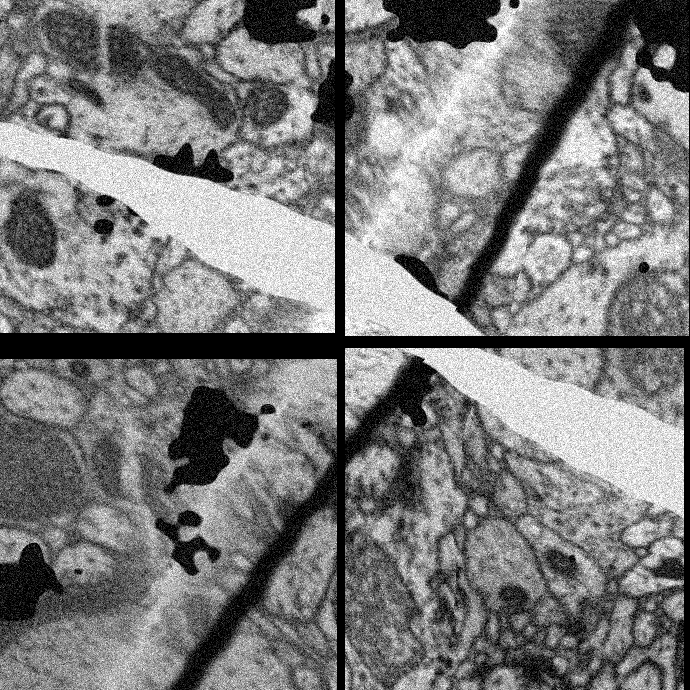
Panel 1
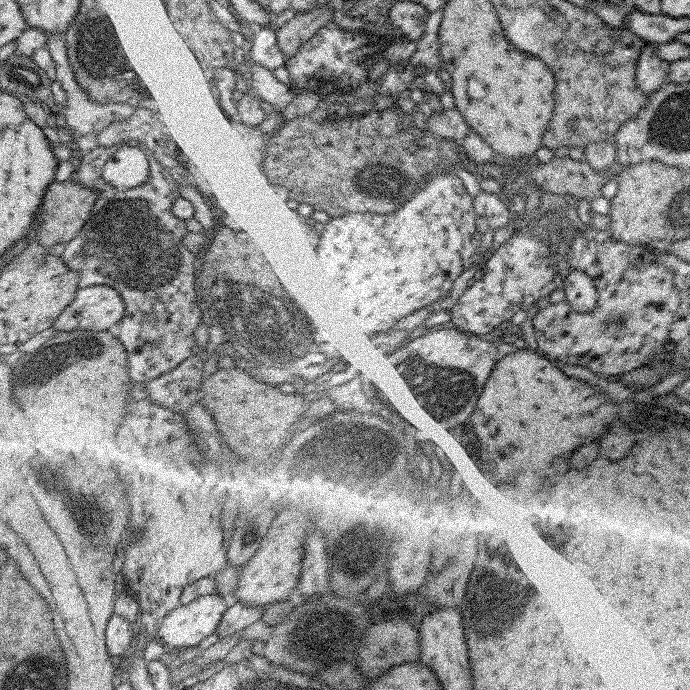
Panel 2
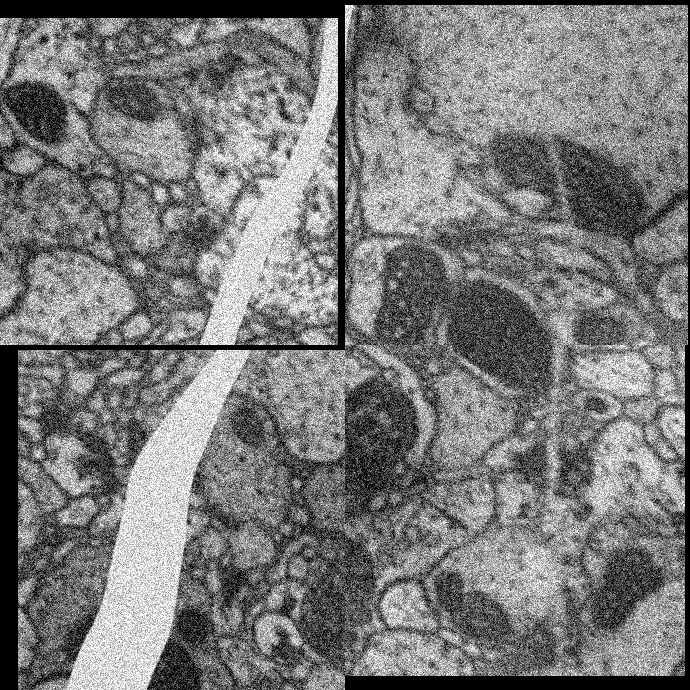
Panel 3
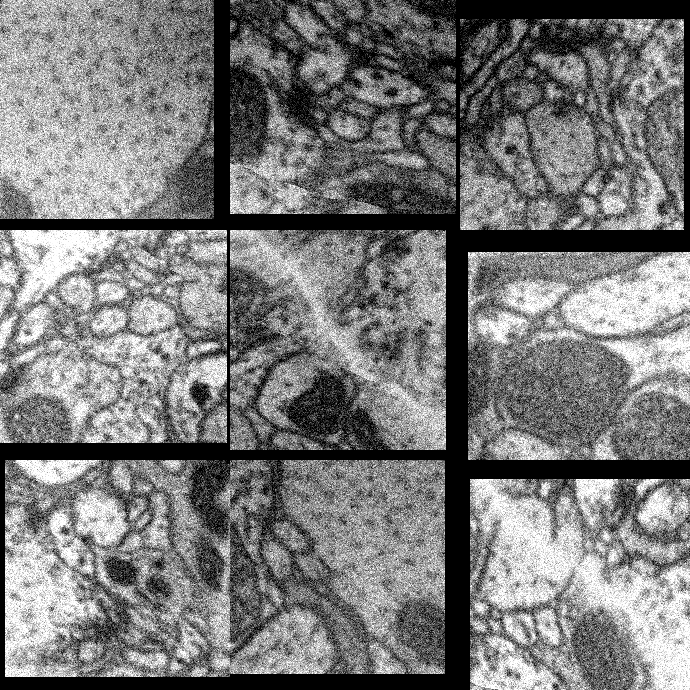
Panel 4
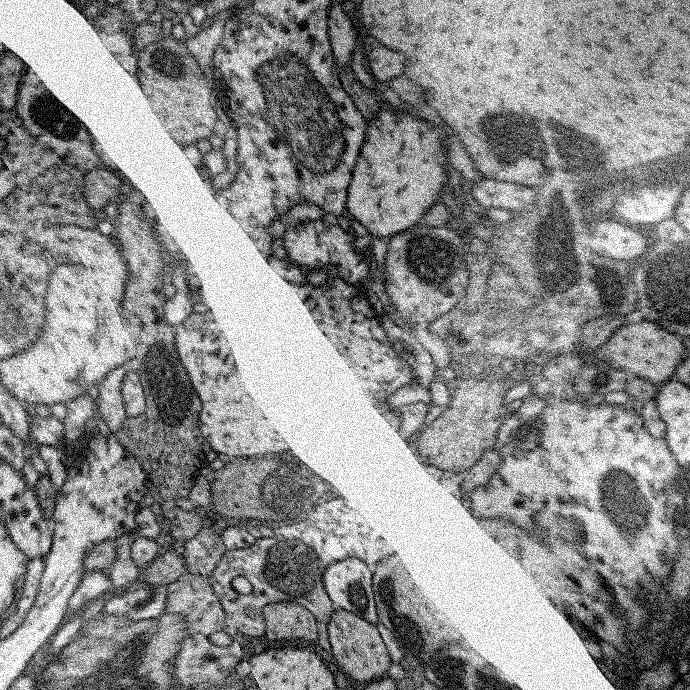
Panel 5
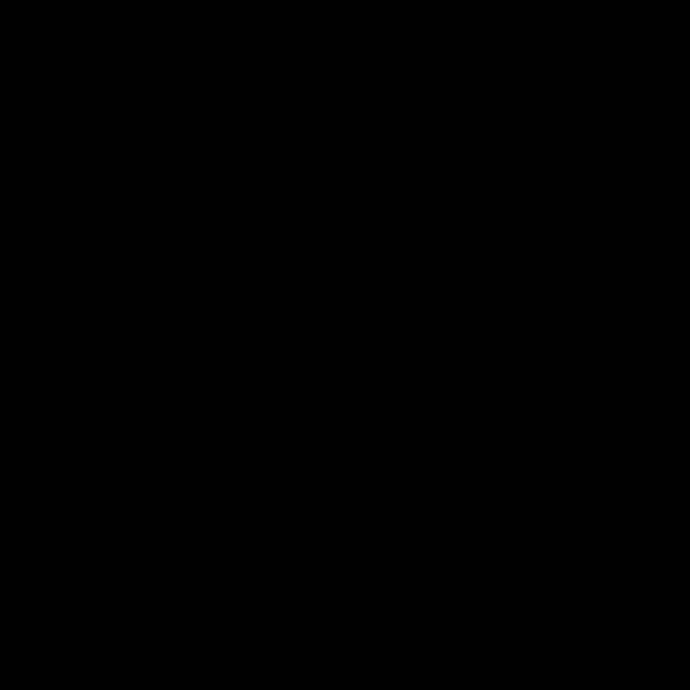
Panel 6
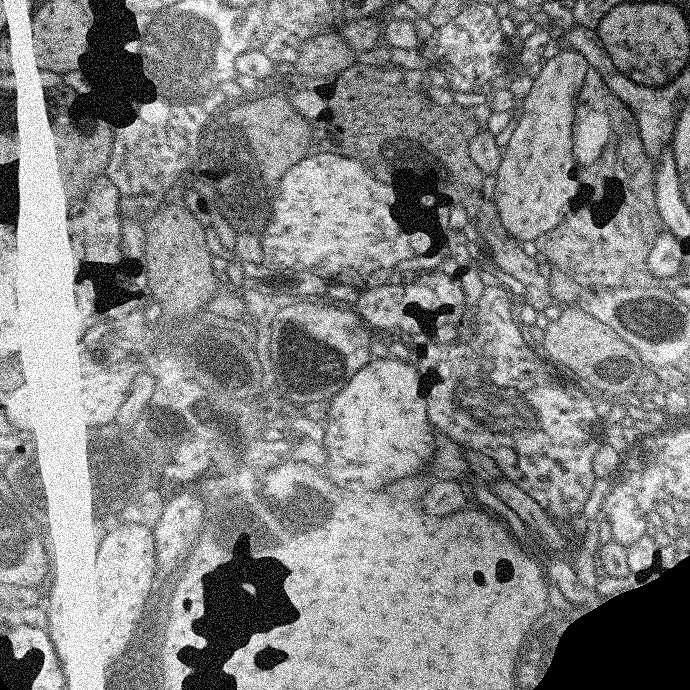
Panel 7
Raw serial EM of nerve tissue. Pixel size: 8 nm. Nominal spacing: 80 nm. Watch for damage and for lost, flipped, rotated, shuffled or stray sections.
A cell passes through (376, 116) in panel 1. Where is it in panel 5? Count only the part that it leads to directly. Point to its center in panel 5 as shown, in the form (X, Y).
(291, 569)

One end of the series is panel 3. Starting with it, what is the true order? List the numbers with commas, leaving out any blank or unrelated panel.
3, 2, 7, 5, 1, 4

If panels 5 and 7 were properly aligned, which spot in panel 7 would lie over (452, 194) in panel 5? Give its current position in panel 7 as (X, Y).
(323, 428)

